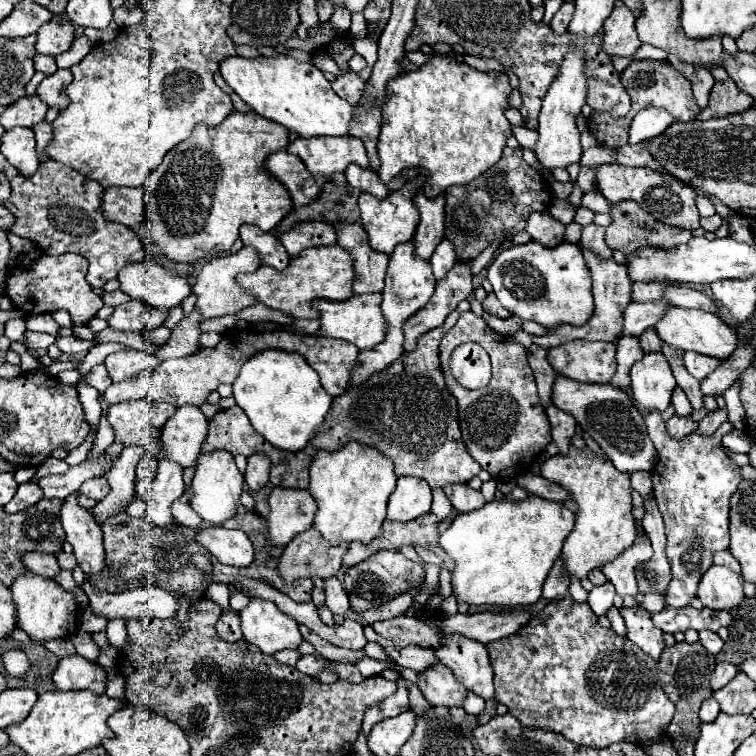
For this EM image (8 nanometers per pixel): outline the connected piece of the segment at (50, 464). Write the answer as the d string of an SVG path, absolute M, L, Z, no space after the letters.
M49 456L44 463L37 467L37 472L31 479L32 482L37 482L40 478L46 477L52 474L61 474L68 470L68 465L65 459L58 460L52 456Z

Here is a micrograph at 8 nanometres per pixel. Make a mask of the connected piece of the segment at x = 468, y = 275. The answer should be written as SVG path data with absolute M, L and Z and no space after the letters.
M456 262L456 266L442 280L436 282L436 292L428 300L428 304L422 310L418 310L418 314L404 320L404 352L414 352L418 338L442 326L446 316L458 306L458 302L466 300L472 294L472 290L474 288L470 262Z

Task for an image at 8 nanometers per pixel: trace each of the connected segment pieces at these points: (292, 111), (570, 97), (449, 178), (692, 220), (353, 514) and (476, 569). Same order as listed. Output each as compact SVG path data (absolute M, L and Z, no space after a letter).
M292 56L272 58L224 58L220 74L226 84L260 116L298 132L298 136L344 136L352 120L352 106L334 94L330 82L312 62L298 62Z
M578 52L568 54L562 62L560 76L552 82L550 90L546 92L542 100L542 110L538 116L538 142L534 146L536 158L540 162L540 174L552 172L554 168L566 168L568 164L574 164L582 156L580 146L580 132L576 128L576 116L580 114L580 108L586 104L586 78L584 78L584 60Z
M434 54L418 70L398 74L386 84L386 100L382 106L382 132L378 142L378 154L382 160L380 180L388 184L400 170L412 166L426 176L424 194L434 198L442 194L448 186L468 184L478 178L486 168L494 166L506 140L512 136L512 126L504 112L510 108L508 96L512 92L510 80L504 72L478 72L456 58Z
M604 164L598 168L598 190L612 204L622 200L638 202L646 212L650 212L656 220L668 226L678 226L686 230L700 228L700 214L696 208L696 192L684 182L676 180L670 174L660 174L650 168L630 168L622 164Z
M350 440L348 444L344 444L342 448L334 450L334 452L326 452L320 450L310 466L310 494L314 496L316 504L318 504L318 512L314 518L314 528L326 536L326 540L330 540L332 544L338 544L342 540L346 542L354 542L354 540L362 540L362 542L370 542L374 538L378 538L382 534L382 522L386 518L386 504L388 504L388 496L396 486L396 474L394 474L394 464L390 458L386 458L378 448L360 444Z
M538 496L518 502L494 500L474 512L458 514L452 526L440 534L440 546L456 560L452 588L458 592L458 598L466 604L502 610L534 604L542 596L544 580L560 556L574 520L574 512L562 502Z

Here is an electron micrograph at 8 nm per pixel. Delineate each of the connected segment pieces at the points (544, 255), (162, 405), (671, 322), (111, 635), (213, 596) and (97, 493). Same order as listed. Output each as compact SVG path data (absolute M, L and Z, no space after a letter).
M538 242L510 246L502 250L488 268L488 280L500 304L522 320L534 320L546 328L560 324L582 326L594 312L592 280L584 264L578 244L562 242L554 248L544 248Z
M158 402L154 406L154 414L152 414L152 424L154 426L164 426L164 422L176 412L176 406L166 404L166 402Z
M672 306L654 328L666 344L682 348L682 350L706 354L706 356L712 356L718 360L726 360L736 350L736 344L738 344L738 334L734 328L730 328L726 322L722 322L716 314L706 314L702 310L686 310L686 308Z
M124 618L110 620L108 628L106 628L106 636L108 636L108 640L110 640L110 644L114 648L118 648L118 650L124 648L126 640L128 640L128 636L126 636L126 620Z
M212 584L212 586L208 586L208 590L206 590L208 594L208 598L210 600L214 600L214 602L218 602L218 606L222 608L222 610L226 610L230 604L228 604L228 598L230 598L230 594L228 594L228 586L224 584Z
M94 478L94 480L86 480L80 490L80 494L94 498L94 500L102 500L108 494L108 480L106 478Z

